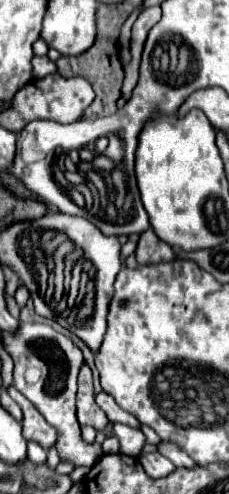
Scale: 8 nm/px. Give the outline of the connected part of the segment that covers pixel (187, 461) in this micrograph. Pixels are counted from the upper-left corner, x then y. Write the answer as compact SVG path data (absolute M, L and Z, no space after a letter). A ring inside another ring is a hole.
M161 442L158 451L168 458L176 467L192 468L195 462L183 452L175 443Z

